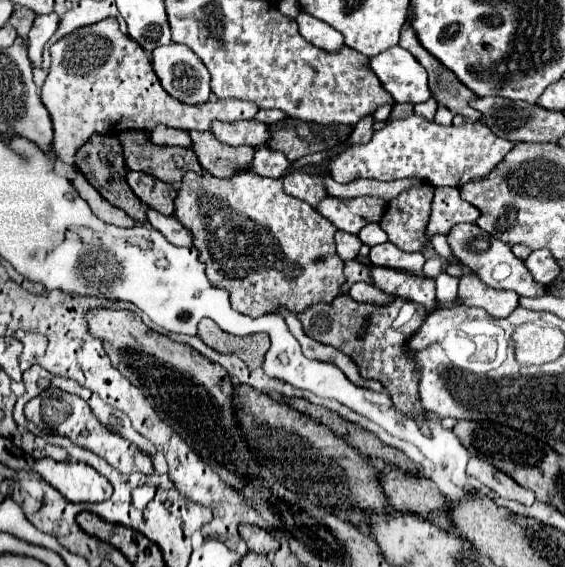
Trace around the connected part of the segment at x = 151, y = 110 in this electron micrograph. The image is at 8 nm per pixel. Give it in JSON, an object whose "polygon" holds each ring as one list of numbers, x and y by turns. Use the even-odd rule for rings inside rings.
{"polygon":[[115,18,79,28,51,46,51,68,41,100,53,122,53,152,65,164,73,164,77,148,91,134,115,136,123,130,153,130,159,124,205,132,213,120,251,120,259,110,243,100,209,100,193,106,177,102,163,90,151,68,149,54,135,40,121,34]]}

